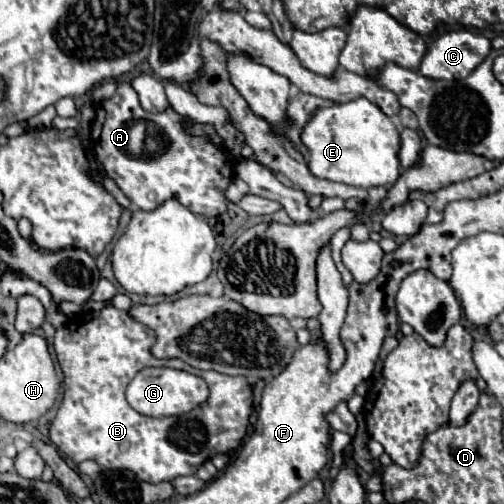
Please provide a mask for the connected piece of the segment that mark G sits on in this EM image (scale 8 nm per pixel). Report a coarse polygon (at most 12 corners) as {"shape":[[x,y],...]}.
{"shape":[[143,368],[127,402],[153,418],[205,406],[209,386],[189,372]]}

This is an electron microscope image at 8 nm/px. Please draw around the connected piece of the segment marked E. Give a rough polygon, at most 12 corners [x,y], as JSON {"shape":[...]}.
{"shape":[[367,98],[317,108],[301,132],[317,178],[399,178],[399,130]]}

